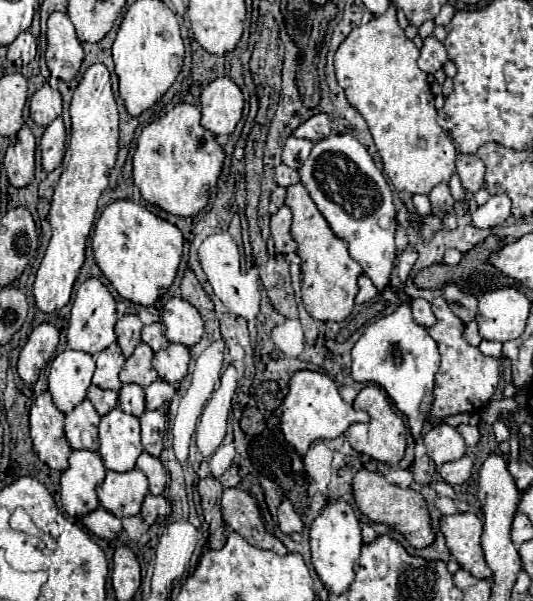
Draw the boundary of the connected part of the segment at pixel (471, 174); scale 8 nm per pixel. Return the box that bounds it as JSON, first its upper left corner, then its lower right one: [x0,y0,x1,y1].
[457,154,485,192]

